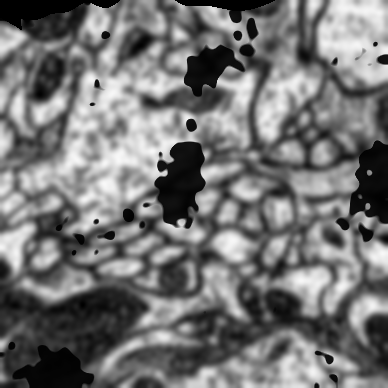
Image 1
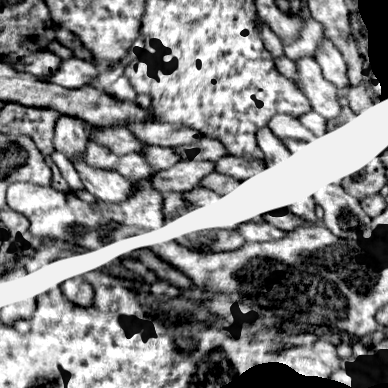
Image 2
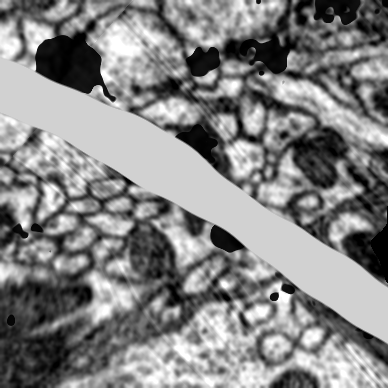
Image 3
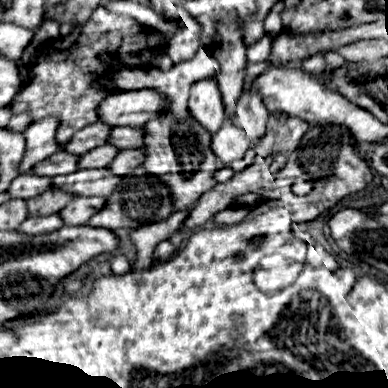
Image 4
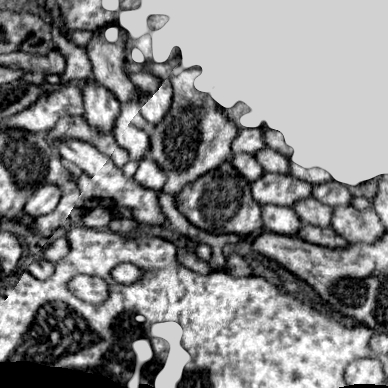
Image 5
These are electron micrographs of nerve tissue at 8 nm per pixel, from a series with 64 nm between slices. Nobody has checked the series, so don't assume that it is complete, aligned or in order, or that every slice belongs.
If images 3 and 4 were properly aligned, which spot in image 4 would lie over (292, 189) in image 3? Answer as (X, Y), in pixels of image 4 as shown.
(293, 195)

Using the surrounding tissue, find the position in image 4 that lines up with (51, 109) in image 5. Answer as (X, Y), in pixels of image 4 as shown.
(296, 95)

